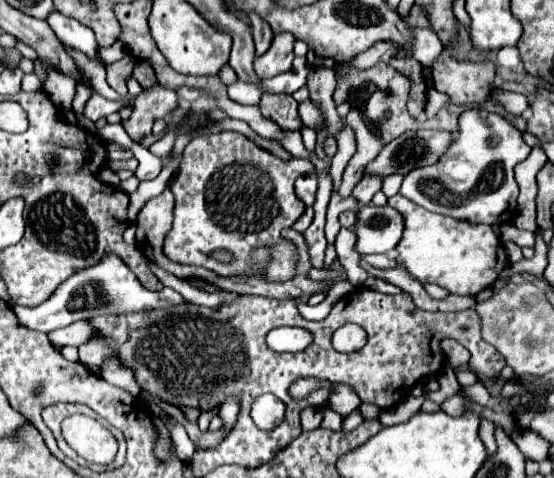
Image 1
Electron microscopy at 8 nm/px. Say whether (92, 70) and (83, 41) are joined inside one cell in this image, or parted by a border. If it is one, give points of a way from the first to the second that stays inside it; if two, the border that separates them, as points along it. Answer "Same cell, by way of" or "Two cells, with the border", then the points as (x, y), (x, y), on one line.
Two cells, with the border (65, 46), (71, 47), (72, 49), (77, 49), (77, 52), (85, 53), (88, 57), (91, 57), (91, 60), (100, 59)

